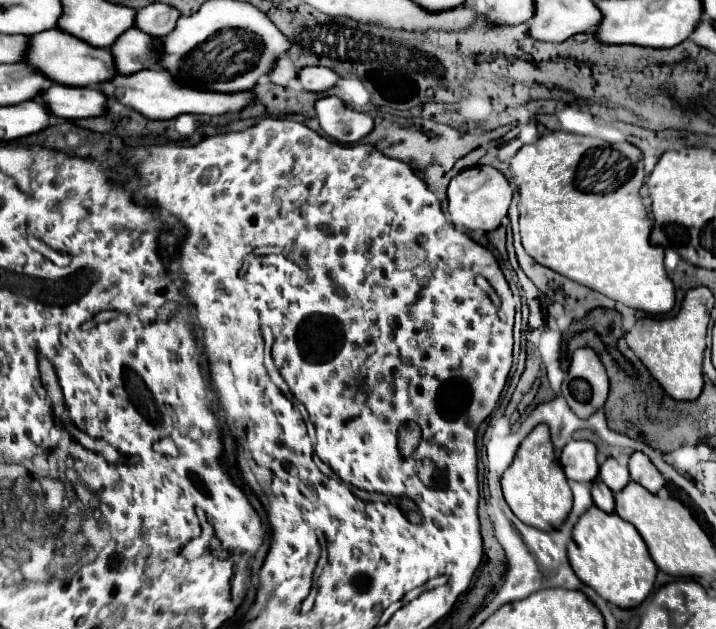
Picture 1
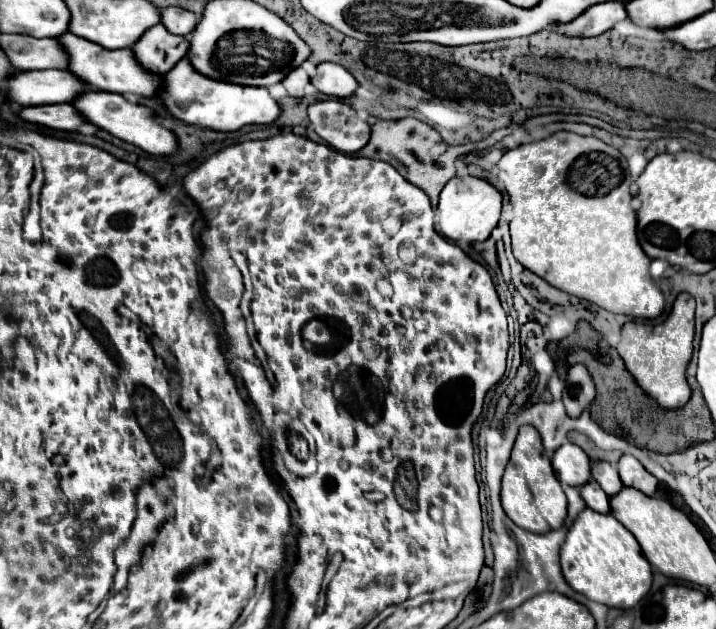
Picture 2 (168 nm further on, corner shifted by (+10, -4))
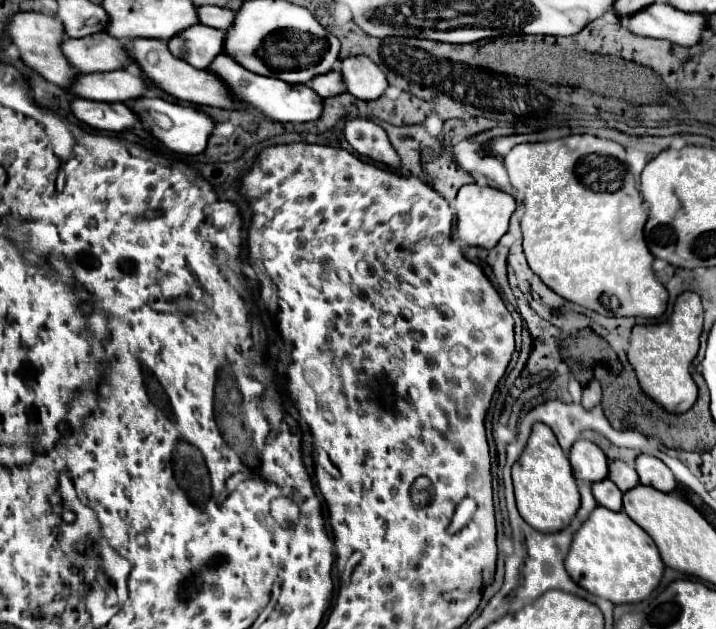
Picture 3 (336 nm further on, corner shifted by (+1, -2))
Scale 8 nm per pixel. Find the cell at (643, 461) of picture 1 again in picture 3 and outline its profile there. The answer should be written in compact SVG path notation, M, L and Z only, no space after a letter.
M641 454L635 462L635 470L639 474L639 480L641 484L645 486L653 486L655 490L661 490L661 492L671 492L675 488L675 476L673 472L655 456L647 456L647 454Z

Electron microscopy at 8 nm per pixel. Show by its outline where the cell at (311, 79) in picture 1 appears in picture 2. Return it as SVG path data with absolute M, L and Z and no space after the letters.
M332 62L318 64L316 74L310 76L310 82L318 92L326 96L334 96L334 98L352 96L354 90L358 88L358 82L354 80L354 76L350 76L346 68L332 64Z

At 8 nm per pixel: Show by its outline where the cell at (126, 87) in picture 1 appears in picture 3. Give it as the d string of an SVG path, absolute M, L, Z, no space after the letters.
M219 54L209 70L215 70L215 74L223 74L223 80L227 82L227 86L231 86L231 94L235 94L235 98L241 100L247 108L259 108L267 118L275 122L313 122L323 114L323 98L307 84L287 84L279 78L267 78L249 72L227 54Z

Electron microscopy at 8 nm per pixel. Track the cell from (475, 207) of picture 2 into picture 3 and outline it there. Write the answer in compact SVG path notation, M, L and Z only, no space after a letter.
M467 184L459 190L455 198L455 210L457 210L457 238L463 244L493 248L509 228L509 218L515 210L515 198L497 188Z

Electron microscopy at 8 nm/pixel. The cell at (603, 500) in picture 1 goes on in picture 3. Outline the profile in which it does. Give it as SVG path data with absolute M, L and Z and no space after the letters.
M609 478L593 484L593 496L595 496L599 506L605 506L605 508L609 508L613 512L619 512L623 508L623 504L621 504L623 494Z

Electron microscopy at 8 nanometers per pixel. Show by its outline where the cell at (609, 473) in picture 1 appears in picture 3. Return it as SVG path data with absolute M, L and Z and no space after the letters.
M615 460L609 464L609 476L607 478L613 480L621 492L627 492L639 484L637 470L633 466L621 462L621 460Z

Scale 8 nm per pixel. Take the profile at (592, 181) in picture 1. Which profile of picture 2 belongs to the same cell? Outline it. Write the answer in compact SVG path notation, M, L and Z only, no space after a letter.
M556 132L550 138L544 138L544 140L538 140L538 142L530 142L530 144L522 144L522 146L518 146L514 150L504 152L504 156L498 162L498 168L500 168L498 178L504 184L504 190L508 192L510 202L512 202L510 236L512 236L512 254L516 256L518 262L522 262L526 268L530 268L530 272L542 276L544 280L548 280L556 288L562 288L564 292L574 294L578 298L590 300L590 302L594 302L600 308L606 308L610 312L628 314L628 316L646 318L646 320L658 318L662 314L662 310L664 310L664 296L662 296L660 288L652 282L652 278L648 274L650 258L642 252L642 248L638 244L638 238L636 238L636 212L630 206L630 200L632 200L632 196L630 196L632 176L628 172L626 158L616 148L604 144L602 140L598 140L594 136L580 136L580 134L574 134L574 132Z

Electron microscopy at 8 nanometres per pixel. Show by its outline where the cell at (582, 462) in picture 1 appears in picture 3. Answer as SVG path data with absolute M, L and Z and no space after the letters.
M577 440L571 446L569 462L573 466L573 476L577 480L585 480L593 484L593 482L605 480L609 474L607 456L603 454L603 450L597 444L589 440Z

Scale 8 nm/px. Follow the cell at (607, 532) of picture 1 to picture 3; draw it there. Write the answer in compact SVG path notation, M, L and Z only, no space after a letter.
M597 506L575 532L565 556L565 570L573 582L589 594L601 596L613 604L635 604L649 598L659 586L665 564L651 536L625 512Z

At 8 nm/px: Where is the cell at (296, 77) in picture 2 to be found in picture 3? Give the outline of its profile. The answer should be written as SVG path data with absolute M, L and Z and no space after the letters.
M333 70L329 74L323 74L319 78L313 78L309 84L313 90L317 90L319 96L323 98L331 98L331 96L339 96L345 92L345 84L343 84L343 76L339 70Z

